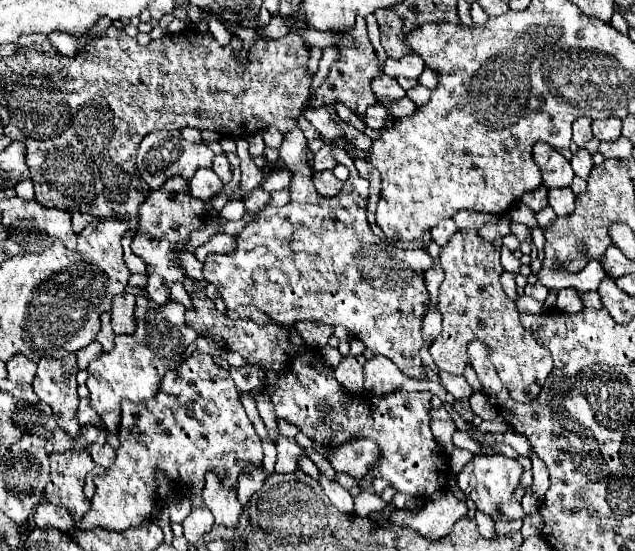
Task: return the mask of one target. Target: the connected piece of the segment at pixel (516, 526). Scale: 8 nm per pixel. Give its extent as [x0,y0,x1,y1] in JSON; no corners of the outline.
[492,515,522,535]

